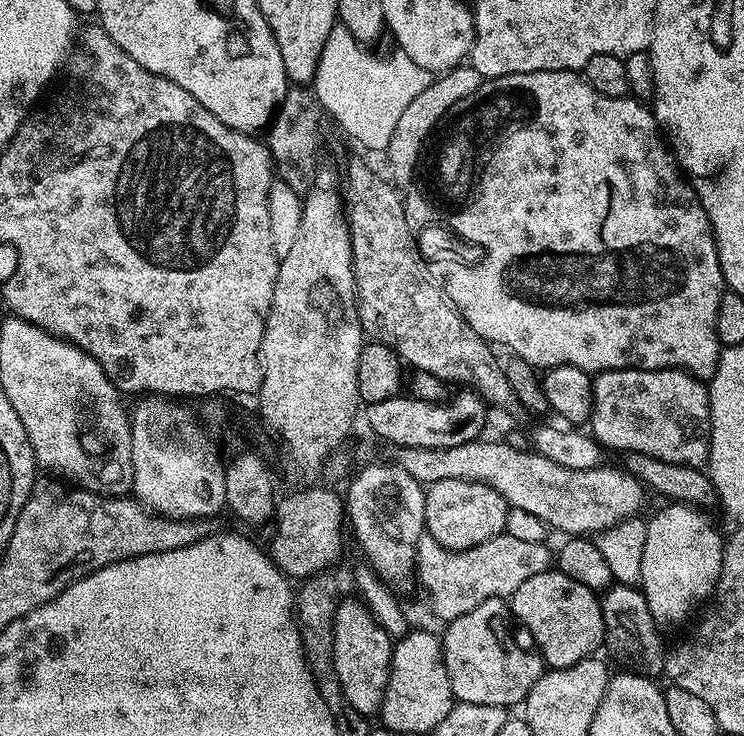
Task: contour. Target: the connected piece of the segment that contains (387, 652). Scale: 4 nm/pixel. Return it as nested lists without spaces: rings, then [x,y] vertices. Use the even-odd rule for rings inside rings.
[[[341,599],[337,603],[334,614],[334,670],[338,674],[338,682],[342,682],[346,702],[350,702],[350,706],[364,717],[375,717],[380,711],[390,678],[393,647],[393,637],[376,622],[359,599]]]

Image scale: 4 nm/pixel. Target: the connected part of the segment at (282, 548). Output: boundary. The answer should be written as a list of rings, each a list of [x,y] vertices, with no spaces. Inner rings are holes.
[[[306,488],[279,501],[274,516],[276,533],[272,536],[270,559],[285,576],[307,578],[324,574],[344,552],[346,508],[328,488]],[[344,528],[344,532],[343,532]]]

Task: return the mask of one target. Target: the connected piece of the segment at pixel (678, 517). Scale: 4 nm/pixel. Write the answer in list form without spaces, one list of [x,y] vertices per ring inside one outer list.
[[[668,502],[663,505],[661,512],[647,521],[645,530],[645,545],[642,549],[641,574],[638,588],[643,592],[646,606],[653,621],[661,620],[664,624],[676,624],[688,616],[688,611],[699,600],[707,601],[713,595],[722,570],[722,554],[724,553],[725,537],[720,536],[718,529],[712,525],[707,511],[694,508],[690,504],[677,504]]]

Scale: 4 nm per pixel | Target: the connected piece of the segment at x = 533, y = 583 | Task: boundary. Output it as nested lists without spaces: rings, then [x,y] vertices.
[[[549,570],[526,578],[510,597],[510,612],[520,619],[520,624],[532,635],[535,651],[549,669],[574,666],[580,660],[589,659],[596,647],[604,643],[601,597],[593,589],[566,578],[558,570]]]

